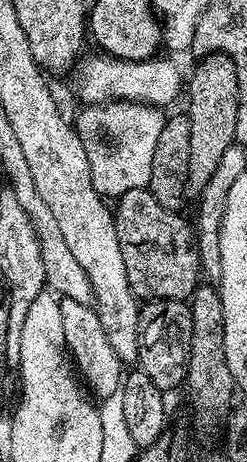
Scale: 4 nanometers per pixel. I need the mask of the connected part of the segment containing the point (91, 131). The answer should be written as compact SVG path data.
M105 103L99 107L84 107L80 118L75 118L74 125L81 137L91 139L100 133L100 129L112 140L112 145L100 145L89 148L88 158L92 168L94 191L98 191L105 199L119 199L126 191L146 189L150 183L150 167L154 163L154 146L158 143L158 135L162 135L166 117L157 106L141 103Z

